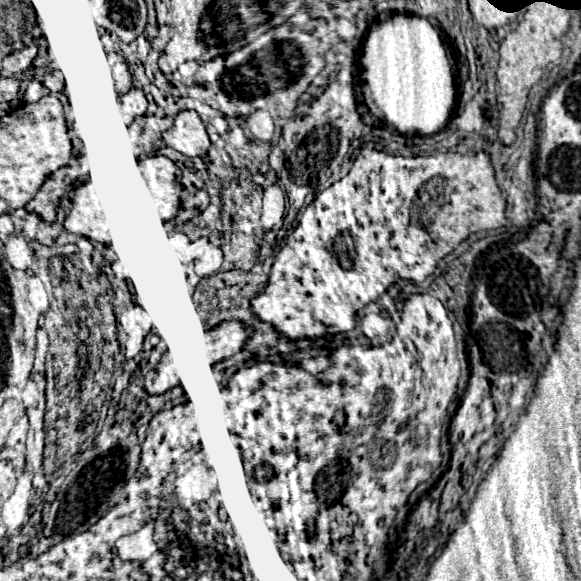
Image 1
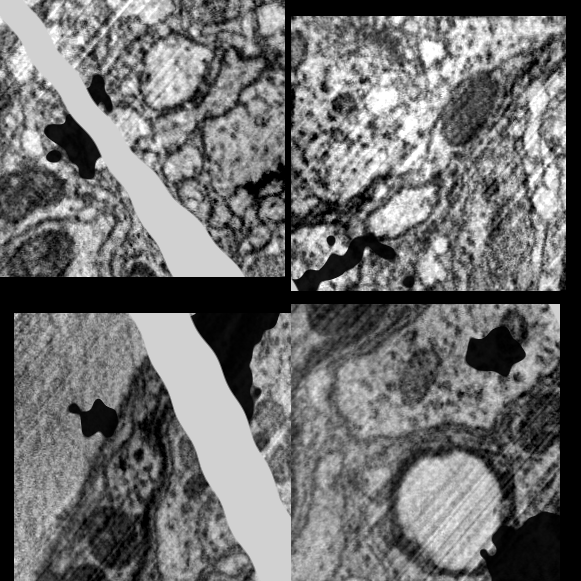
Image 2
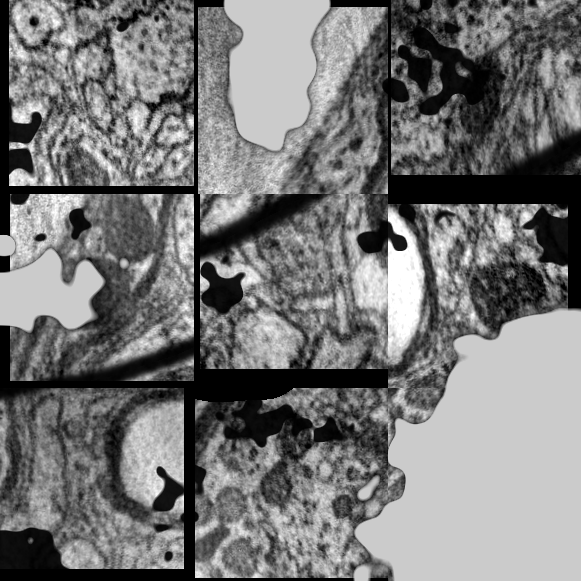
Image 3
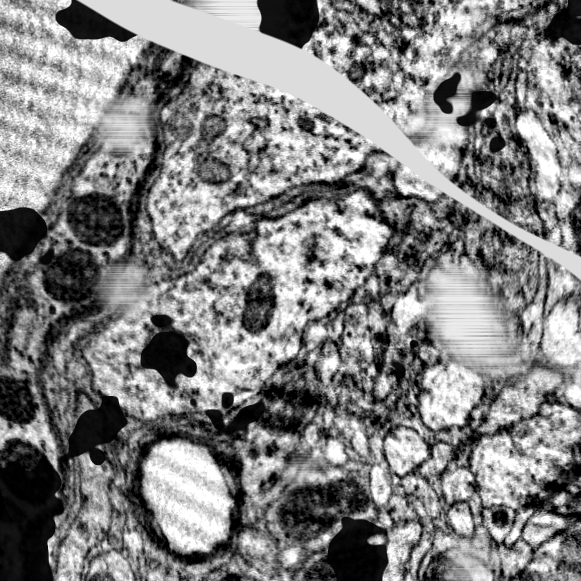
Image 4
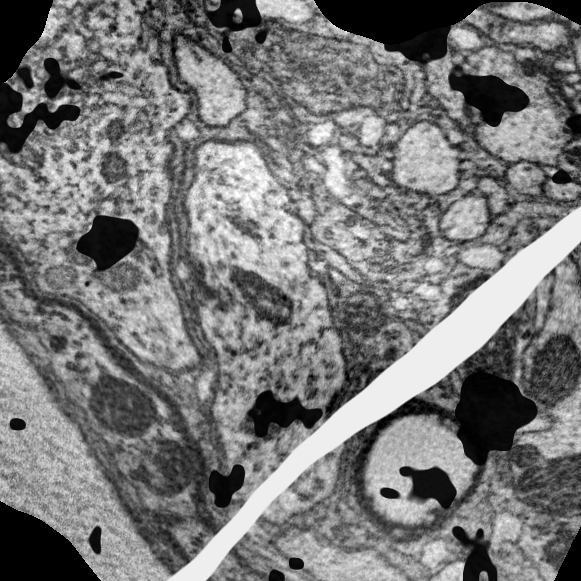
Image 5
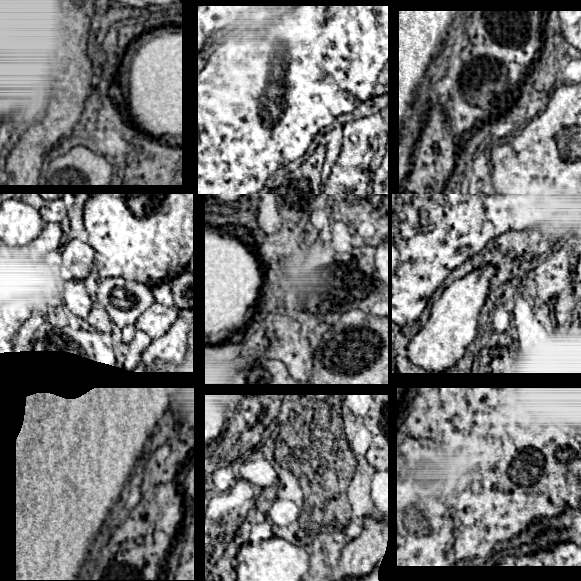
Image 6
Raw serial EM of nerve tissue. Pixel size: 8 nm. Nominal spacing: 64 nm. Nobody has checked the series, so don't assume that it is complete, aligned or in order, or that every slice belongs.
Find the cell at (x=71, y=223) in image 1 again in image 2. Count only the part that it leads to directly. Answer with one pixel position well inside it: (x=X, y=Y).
(x=174, y=69)

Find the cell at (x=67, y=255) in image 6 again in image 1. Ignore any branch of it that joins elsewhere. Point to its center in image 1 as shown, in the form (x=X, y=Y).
(x=133, y=102)

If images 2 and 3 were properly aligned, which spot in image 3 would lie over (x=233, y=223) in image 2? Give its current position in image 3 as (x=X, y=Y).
(x=132, y=143)

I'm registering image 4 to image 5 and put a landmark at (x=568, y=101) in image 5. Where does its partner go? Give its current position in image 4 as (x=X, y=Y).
(x=558, y=489)

